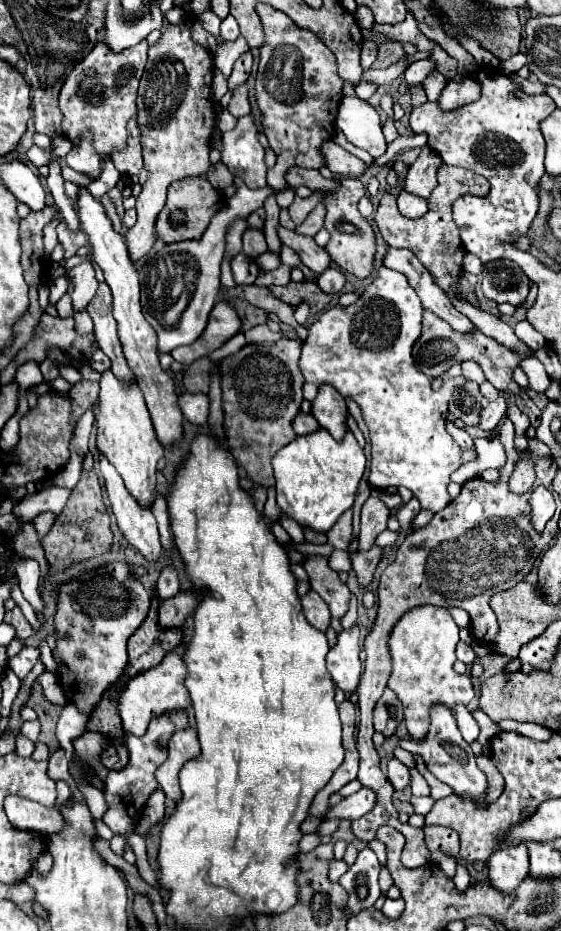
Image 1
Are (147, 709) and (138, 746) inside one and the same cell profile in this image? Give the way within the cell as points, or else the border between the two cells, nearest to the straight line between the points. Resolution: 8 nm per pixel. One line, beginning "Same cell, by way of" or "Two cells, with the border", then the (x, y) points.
Two cells, with the border (126, 734), (142, 737), (147, 732), (149, 723), (153, 719), (166, 716), (166, 714), (171, 714), (172, 712), (185, 711)

